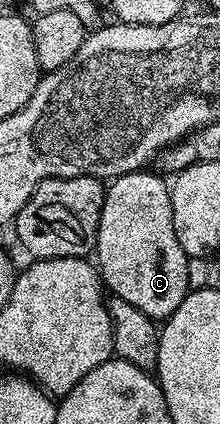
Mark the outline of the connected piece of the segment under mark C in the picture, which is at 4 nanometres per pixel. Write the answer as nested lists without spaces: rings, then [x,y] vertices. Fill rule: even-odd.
[[[139,171],[136,173],[125,173],[122,177],[115,177],[105,186],[106,194],[104,195],[104,203],[100,211],[100,223],[98,224],[98,238],[94,244],[94,253],[96,260],[96,268],[101,276],[103,286],[113,296],[124,299],[124,303],[132,303],[132,307],[137,307],[139,311],[144,311],[144,315],[148,315],[155,323],[165,322],[167,317],[171,317],[176,311],[176,307],[180,307],[180,303],[191,292],[188,283],[188,263],[190,258],[186,256],[184,247],[180,247],[180,239],[176,239],[176,231],[172,223],[172,199],[170,198],[170,185],[162,182],[156,174],[151,171]]]

